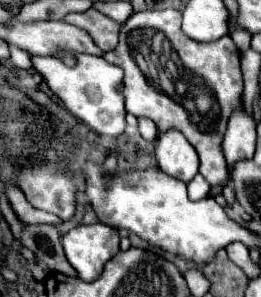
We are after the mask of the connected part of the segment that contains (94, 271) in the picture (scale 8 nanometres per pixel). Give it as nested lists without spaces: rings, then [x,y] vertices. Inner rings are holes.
[[[102,223],[80,225],[62,235],[62,245],[78,277],[94,281],[102,275],[104,265],[120,251],[120,233]]]

